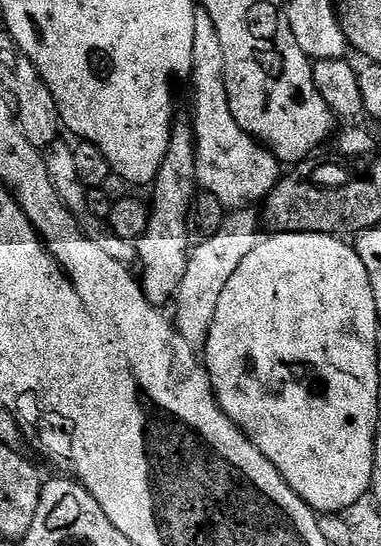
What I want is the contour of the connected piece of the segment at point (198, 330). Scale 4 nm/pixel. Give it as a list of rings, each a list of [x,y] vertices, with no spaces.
[[[243,208],[227,213],[220,228],[210,238],[203,238],[191,249],[190,259],[184,272],[184,280],[180,280],[180,288],[176,295],[178,311],[172,314],[172,321],[180,336],[188,340],[195,348],[205,347],[208,332],[212,328],[212,320],[216,316],[216,304],[220,304],[220,296],[228,280],[236,268],[250,255],[252,248],[260,241],[260,214],[257,209]]]

